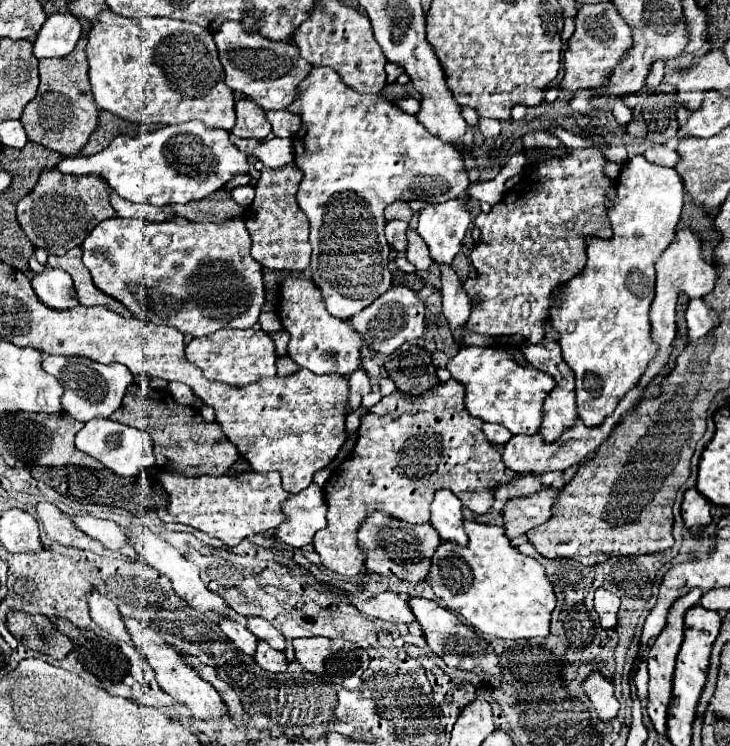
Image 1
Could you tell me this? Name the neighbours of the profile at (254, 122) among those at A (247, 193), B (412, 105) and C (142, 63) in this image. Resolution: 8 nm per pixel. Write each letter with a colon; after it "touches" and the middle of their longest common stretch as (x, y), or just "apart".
A: apart
B: apart
C: touches (235, 116)

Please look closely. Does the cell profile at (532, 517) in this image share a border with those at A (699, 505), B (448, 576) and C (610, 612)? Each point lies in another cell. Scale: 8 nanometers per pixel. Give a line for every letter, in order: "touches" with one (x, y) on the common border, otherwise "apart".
A: apart
B: touches (504, 532)
C: apart

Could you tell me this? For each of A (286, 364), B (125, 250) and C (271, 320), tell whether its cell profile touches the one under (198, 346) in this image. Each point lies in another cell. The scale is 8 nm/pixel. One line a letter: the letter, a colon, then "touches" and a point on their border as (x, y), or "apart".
A: touches (275, 365)
B: touches (225, 328)
C: touches (262, 330)

